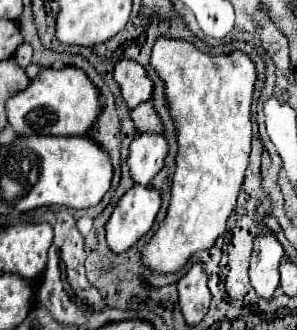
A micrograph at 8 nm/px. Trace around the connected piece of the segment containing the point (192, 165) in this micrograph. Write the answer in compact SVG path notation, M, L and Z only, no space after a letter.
M160 39L154 43L150 65L164 81L166 87L166 107L176 127L176 171L172 177L172 199L166 211L164 221L160 223L158 231L150 237L146 247L142 249L142 263L160 275L176 273L186 265L186 261L202 249L210 249L218 235L226 229L226 219L236 207L236 199L244 181L244 171L248 165L250 155L250 141L252 141L252 93L256 83L256 67L252 59L242 53L234 51L230 55L208 55L198 51L188 41L176 39Z

